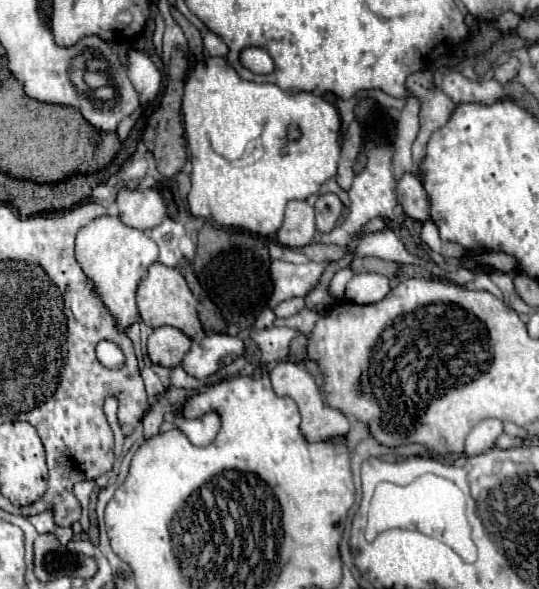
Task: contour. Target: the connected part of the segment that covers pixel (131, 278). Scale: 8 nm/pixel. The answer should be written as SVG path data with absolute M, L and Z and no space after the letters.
M105 215L93 219L77 233L75 255L85 277L95 285L95 291L103 301L105 309L115 317L117 327L131 327L139 315L135 305L135 291L141 277L145 277L147 267L157 261L157 245L143 231L123 225L119 217Z

